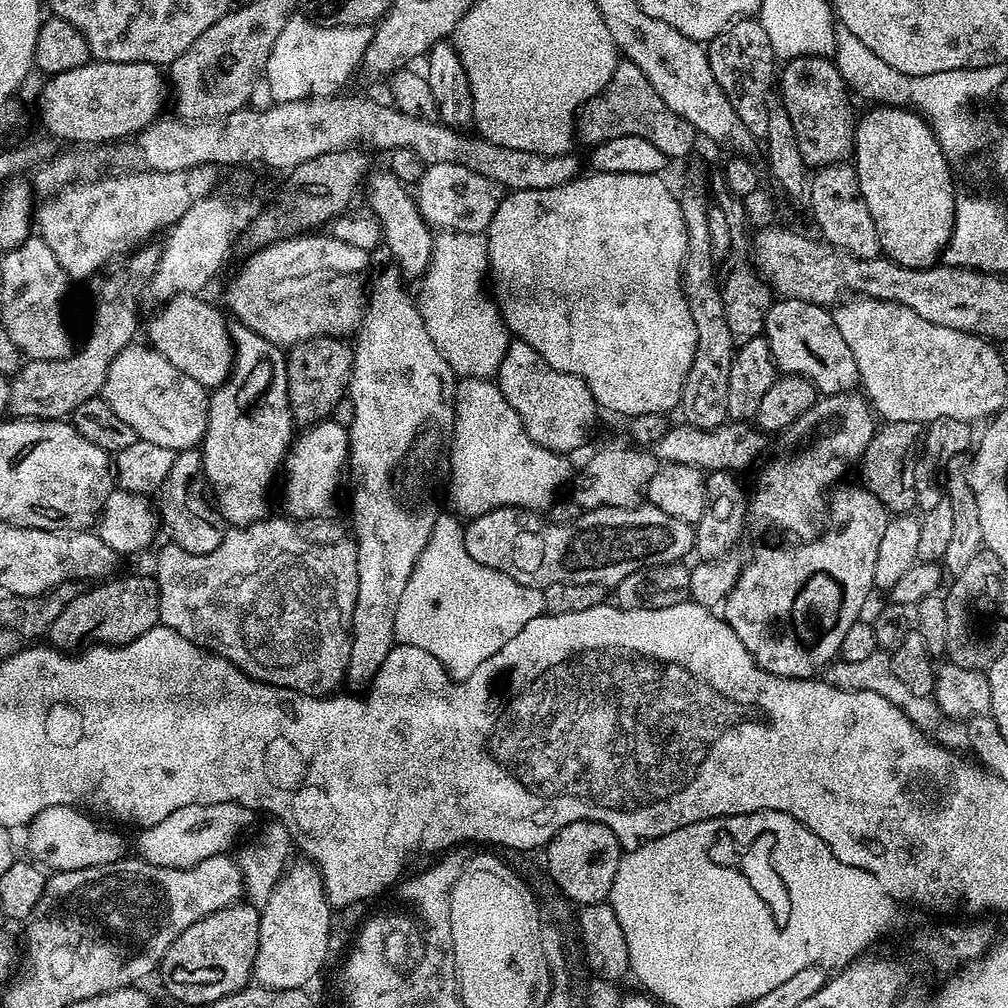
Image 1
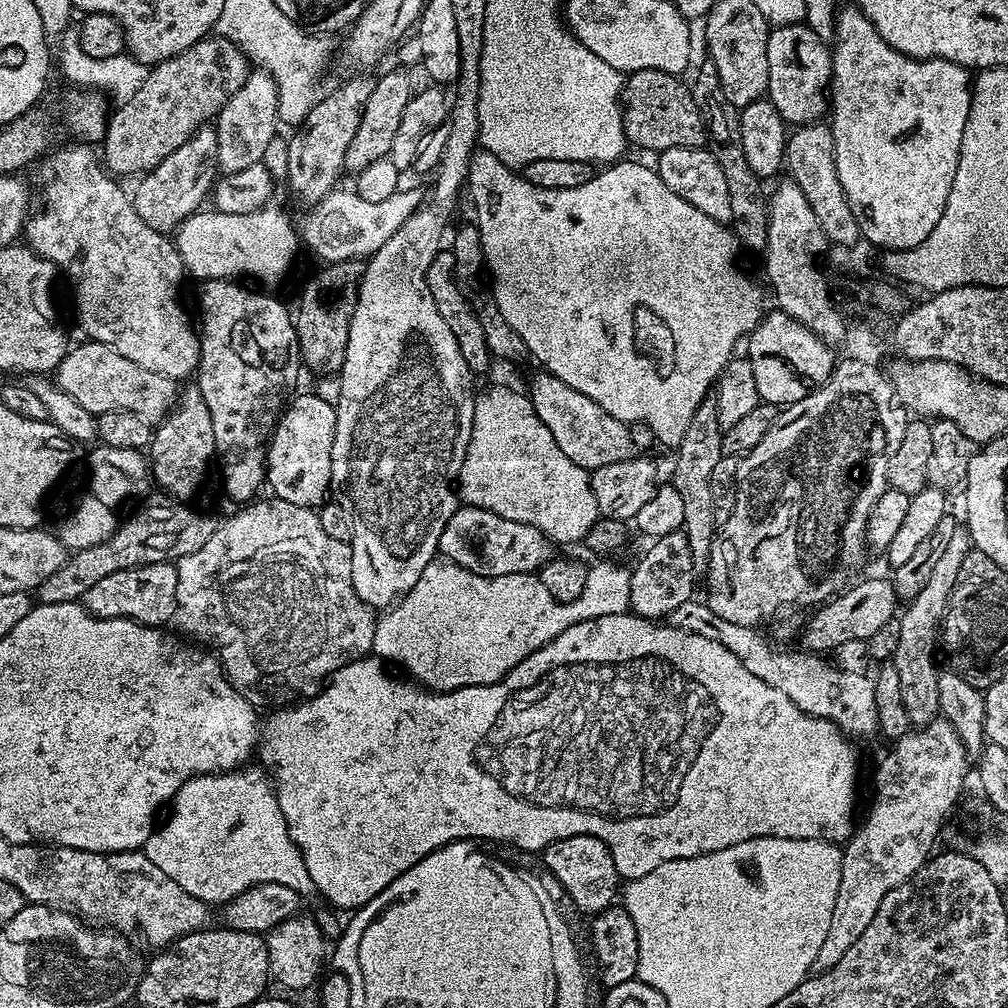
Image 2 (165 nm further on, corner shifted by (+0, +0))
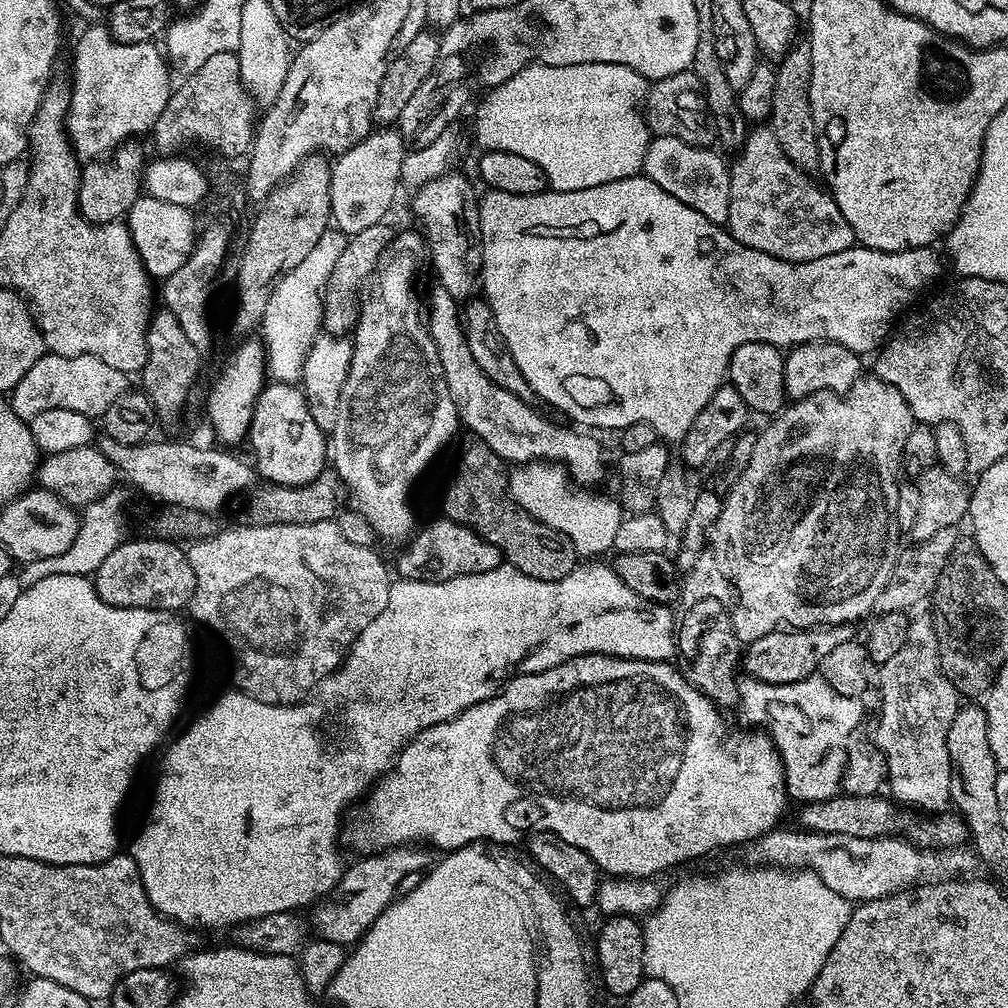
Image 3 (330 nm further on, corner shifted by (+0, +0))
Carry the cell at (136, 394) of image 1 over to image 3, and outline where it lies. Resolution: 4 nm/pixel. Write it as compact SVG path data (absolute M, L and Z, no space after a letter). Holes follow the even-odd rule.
M48 352L26 374L22 374L22 382L14 386L10 393L10 403L14 414L18 414L25 422L32 420L34 414L42 414L42 410L78 410L78 414L86 414L93 418L103 417L110 402L129 391L129 373L114 370L114 366L106 366L102 358L94 358L90 354L81 356L59 356Z

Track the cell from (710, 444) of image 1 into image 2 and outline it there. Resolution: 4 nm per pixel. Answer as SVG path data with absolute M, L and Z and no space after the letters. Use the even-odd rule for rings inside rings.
M536 370L528 380L526 395L534 406L534 414L542 418L546 430L550 430L562 454L566 454L566 458L570 458L574 466L591 470L610 466L610 462L626 462L638 455L638 449L630 439L630 430L624 421L614 418L614 414L606 414L606 410L602 410L598 402L574 390L574 386L566 386L566 382L562 382L557 376Z

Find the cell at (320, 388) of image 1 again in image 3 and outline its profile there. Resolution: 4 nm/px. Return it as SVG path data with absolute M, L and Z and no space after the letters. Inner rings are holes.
M388 222L366 226L366 230L358 230L358 234L348 237L346 250L342 250L342 255L338 258L334 270L330 270L330 278L324 287L323 327L329 333L348 334L355 329L356 320L360 317L362 289L365 287L370 273L379 265L384 253L388 251L388 245L392 243L393 239L394 228L391 228Z

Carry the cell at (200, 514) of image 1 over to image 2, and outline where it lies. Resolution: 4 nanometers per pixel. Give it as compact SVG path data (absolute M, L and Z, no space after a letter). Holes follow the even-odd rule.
M195 386L181 387L171 412L155 425L150 445L152 478L165 488L169 497L185 502L195 501L195 496L204 488L208 471L213 471L216 460L214 422L210 418L210 406Z

